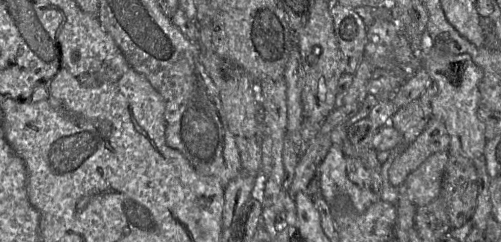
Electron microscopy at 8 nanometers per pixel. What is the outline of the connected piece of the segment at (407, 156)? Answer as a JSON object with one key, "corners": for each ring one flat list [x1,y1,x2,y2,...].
{"corners":[[432,117,422,134,393,161,388,172,390,184,394,187,402,185,408,175,429,156,437,152,447,152,450,141,445,124]]}

